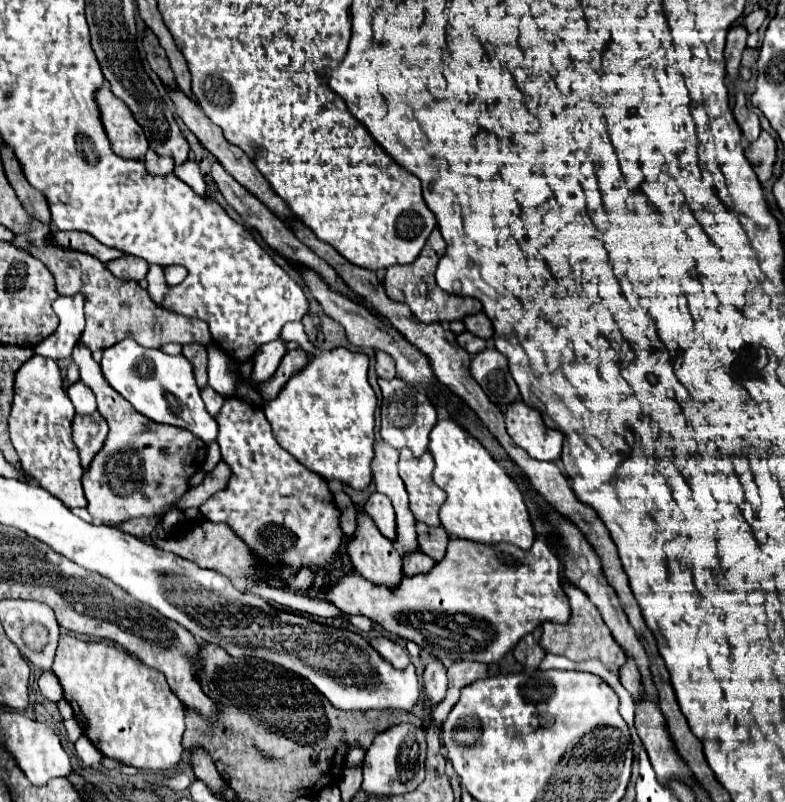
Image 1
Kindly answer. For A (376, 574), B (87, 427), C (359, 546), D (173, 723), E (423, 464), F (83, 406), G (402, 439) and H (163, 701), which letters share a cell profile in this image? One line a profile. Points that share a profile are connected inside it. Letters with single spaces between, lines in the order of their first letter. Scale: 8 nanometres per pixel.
A C
B
D H
E
F
G

